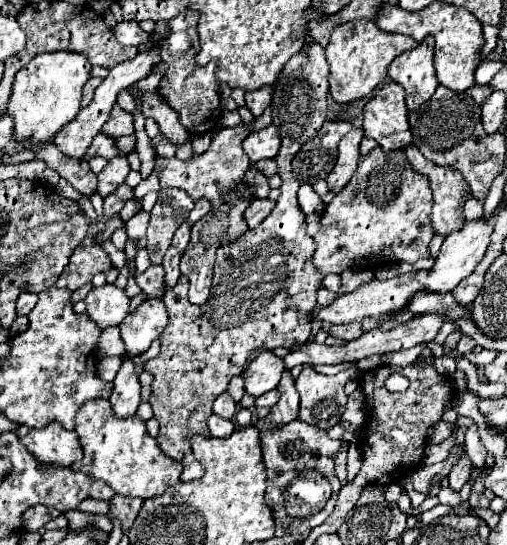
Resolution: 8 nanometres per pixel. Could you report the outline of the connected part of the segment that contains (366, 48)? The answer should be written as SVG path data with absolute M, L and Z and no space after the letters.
M353 20L333 28L331 40L327 46L327 62L329 62L329 92L335 102L347 104L359 98L365 98L375 86L379 86L385 76L389 64L395 56L413 50L417 42L403 34L389 34L379 30L373 20Z

